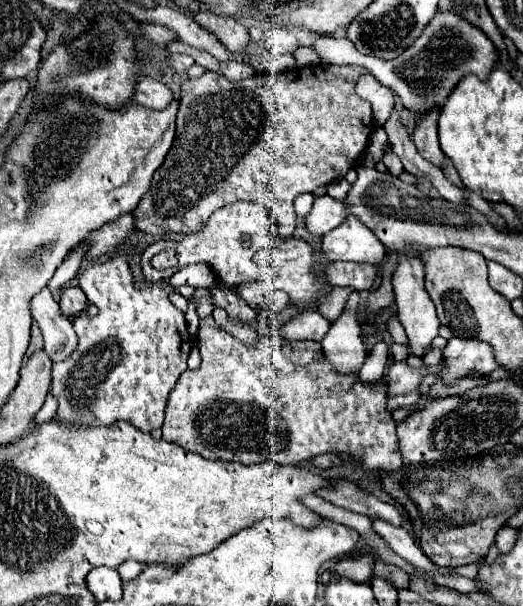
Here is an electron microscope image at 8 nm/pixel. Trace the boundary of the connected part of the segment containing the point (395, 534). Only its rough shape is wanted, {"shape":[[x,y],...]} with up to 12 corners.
{"shape":[[372,519],[372,529],[422,571],[438,571],[404,527]]}

